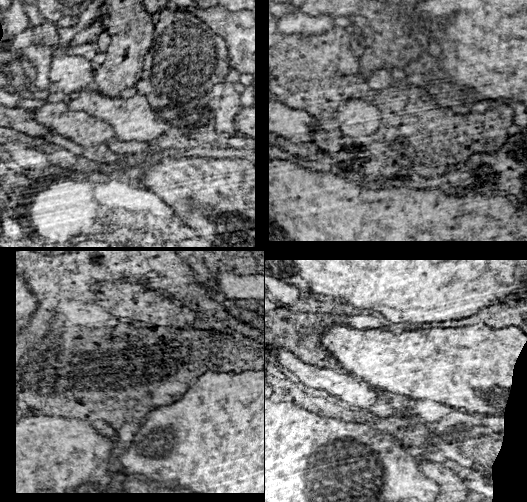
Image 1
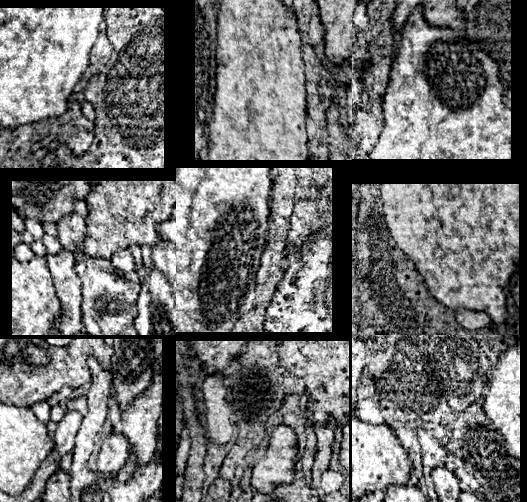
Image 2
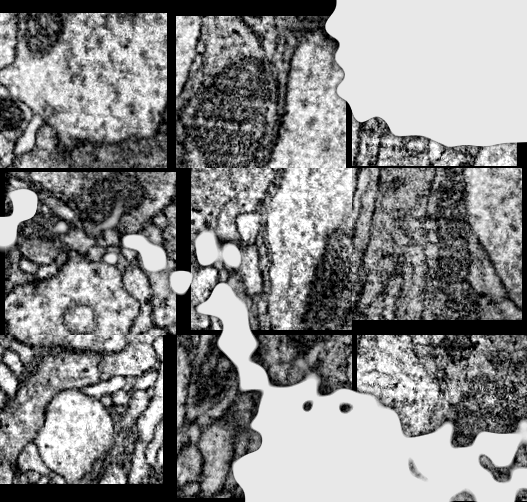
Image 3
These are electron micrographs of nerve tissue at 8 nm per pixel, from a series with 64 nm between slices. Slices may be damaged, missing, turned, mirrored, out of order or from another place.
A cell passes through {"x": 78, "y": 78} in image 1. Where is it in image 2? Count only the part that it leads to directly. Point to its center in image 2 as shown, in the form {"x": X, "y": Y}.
{"x": 115, "y": 451}

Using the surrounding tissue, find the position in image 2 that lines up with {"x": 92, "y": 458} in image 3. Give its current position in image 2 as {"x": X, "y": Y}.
{"x": 35, "y": 475}

